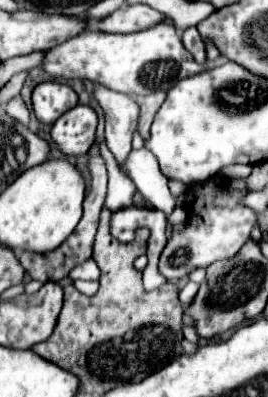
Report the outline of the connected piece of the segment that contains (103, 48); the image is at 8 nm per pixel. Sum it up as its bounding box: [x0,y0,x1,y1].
[41,20,205,96]

